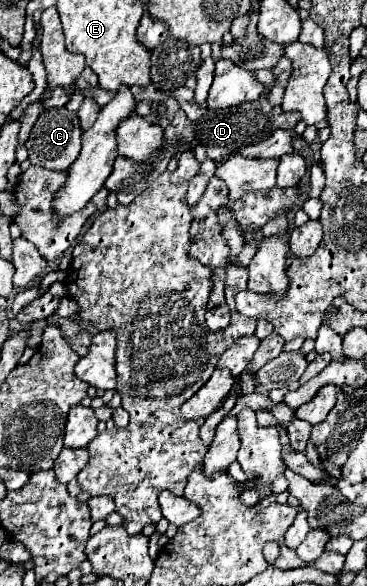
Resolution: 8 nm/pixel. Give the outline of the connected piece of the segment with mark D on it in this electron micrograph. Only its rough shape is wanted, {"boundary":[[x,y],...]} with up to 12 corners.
{"boundary":[[262,95],[194,121],[214,163],[276,129],[294,129],[298,113]]}

